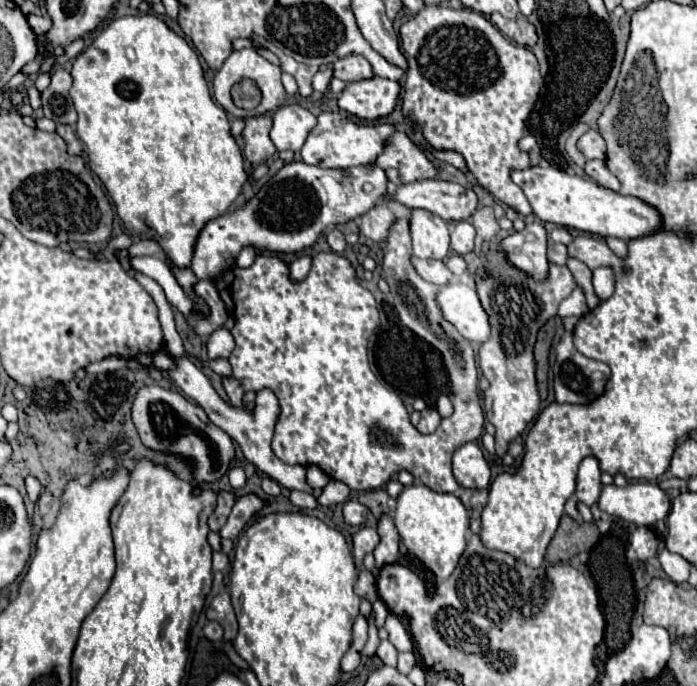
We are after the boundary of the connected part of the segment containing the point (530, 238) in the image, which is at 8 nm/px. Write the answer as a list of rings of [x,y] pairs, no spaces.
[[[527,223],[519,233],[503,239],[509,263],[527,271],[535,279],[547,277],[547,233],[539,223]]]

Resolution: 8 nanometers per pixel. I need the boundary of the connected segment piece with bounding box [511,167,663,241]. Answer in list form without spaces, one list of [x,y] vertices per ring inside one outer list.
[[[531,167],[527,171],[513,171],[511,177],[523,189],[535,215],[541,221],[573,227],[591,235],[601,235],[603,239],[617,237],[623,241],[647,237],[657,233],[663,225],[659,211],[645,201],[601,187],[591,179],[569,175],[557,167]]]

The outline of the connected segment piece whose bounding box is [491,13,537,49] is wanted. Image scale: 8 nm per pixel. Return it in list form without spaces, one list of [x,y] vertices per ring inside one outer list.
[[[493,13],[491,17],[493,17],[493,23],[497,25],[497,29],[499,29],[505,37],[513,39],[515,43],[525,45],[527,49],[531,49],[531,47],[537,43],[535,27],[533,27],[533,23],[529,23],[525,17],[521,17],[521,19],[505,19],[505,17],[501,17],[499,13]]]

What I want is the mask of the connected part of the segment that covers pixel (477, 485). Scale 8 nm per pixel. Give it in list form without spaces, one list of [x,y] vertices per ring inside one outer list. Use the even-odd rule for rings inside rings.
[[[477,443],[461,445],[453,453],[453,475],[467,489],[487,489],[491,471]]]

